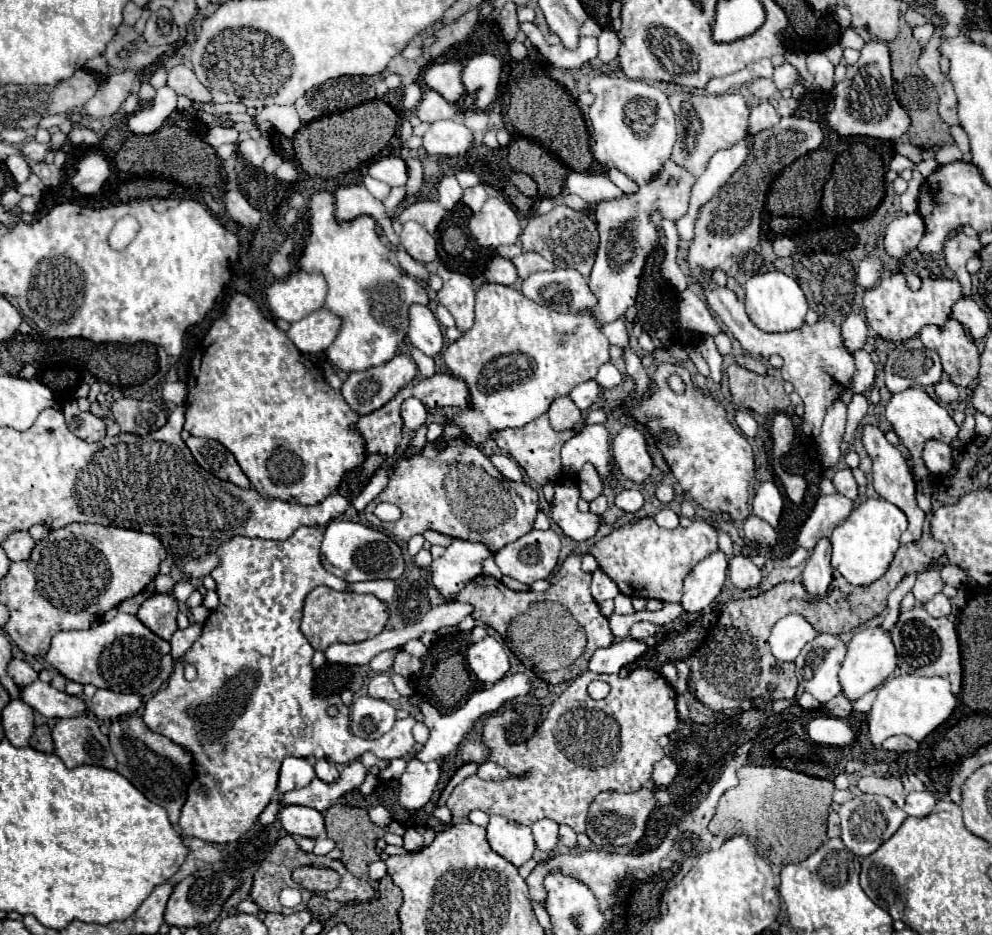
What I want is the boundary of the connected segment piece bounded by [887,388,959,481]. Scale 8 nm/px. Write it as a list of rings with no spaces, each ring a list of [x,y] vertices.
[[[907,388],[907,402],[901,402],[901,414],[893,414],[887,420],[893,422],[891,424],[893,430],[903,440],[903,446],[909,450],[911,462],[913,462],[914,479],[917,481],[928,476],[934,476],[927,475],[929,474],[929,470],[923,464],[921,452],[923,452],[923,444],[927,440],[941,440],[941,442],[949,444],[957,436],[959,426],[953,422],[953,418],[949,416],[949,412],[943,406],[935,404],[935,400],[931,400],[927,396],[927,392],[923,392],[921,388]]]

